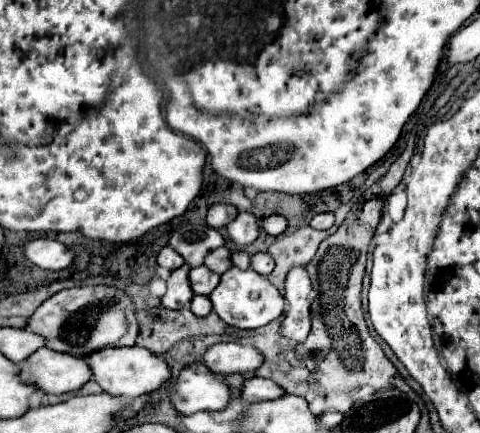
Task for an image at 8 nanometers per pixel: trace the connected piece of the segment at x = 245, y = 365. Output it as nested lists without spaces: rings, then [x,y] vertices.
[[[218,343],[206,351],[202,363],[214,373],[232,375],[232,373],[256,371],[264,363],[264,355],[250,345]]]

